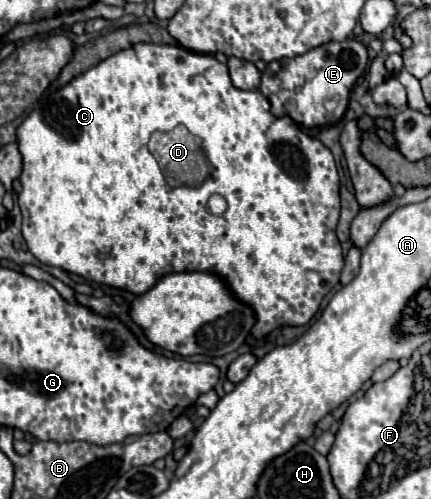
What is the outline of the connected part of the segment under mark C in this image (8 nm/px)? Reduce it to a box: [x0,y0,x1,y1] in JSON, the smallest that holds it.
[16,44,342,338]

